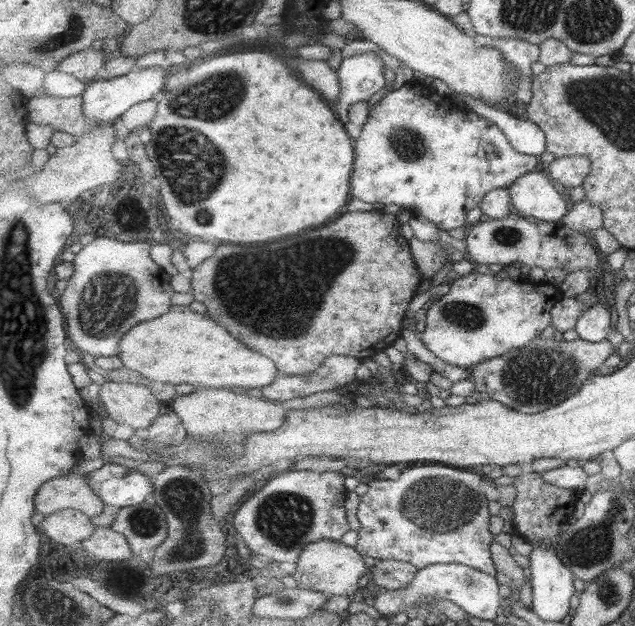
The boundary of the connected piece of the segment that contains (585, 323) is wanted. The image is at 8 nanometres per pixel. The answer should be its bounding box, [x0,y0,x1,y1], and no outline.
[576,303,611,343]

